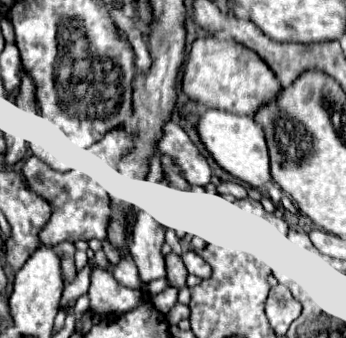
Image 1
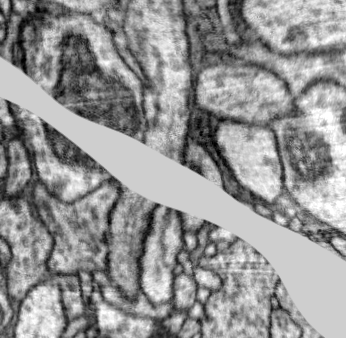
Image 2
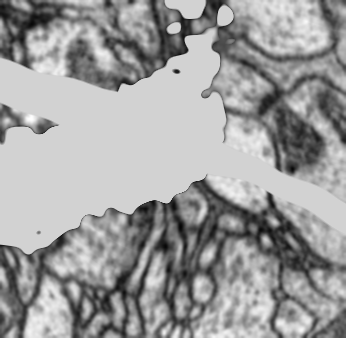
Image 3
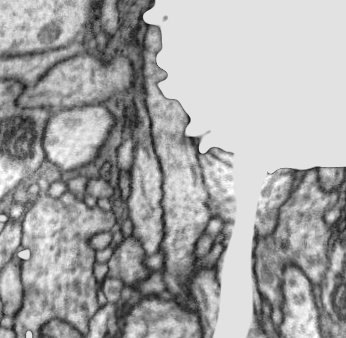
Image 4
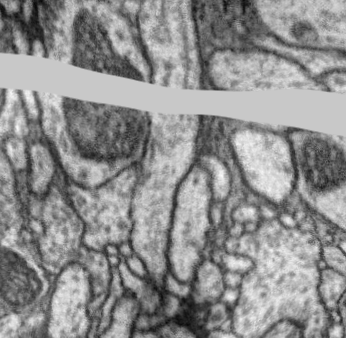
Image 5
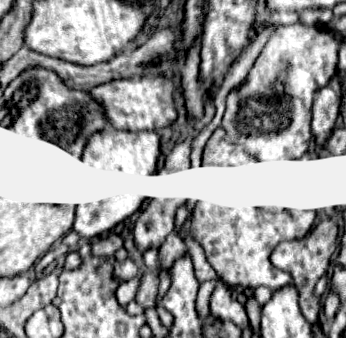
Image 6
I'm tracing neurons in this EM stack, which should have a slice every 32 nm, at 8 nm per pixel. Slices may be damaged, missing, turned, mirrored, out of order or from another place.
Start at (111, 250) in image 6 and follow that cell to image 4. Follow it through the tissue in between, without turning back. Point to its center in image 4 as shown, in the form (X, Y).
(102, 189)

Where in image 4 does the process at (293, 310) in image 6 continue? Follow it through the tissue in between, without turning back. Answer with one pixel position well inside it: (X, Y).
(301, 329)

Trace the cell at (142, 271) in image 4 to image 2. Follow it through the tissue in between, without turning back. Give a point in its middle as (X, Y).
(183, 290)

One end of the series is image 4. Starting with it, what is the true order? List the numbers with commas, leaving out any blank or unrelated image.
4, 5, 2, 1, 3, 6

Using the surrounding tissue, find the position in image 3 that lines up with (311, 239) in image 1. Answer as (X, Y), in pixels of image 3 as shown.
(309, 276)

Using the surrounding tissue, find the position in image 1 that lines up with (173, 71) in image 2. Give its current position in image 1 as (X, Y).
(171, 43)

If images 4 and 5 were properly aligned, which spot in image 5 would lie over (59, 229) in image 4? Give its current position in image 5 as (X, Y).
(282, 251)

